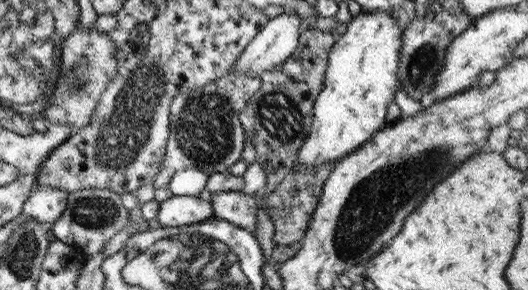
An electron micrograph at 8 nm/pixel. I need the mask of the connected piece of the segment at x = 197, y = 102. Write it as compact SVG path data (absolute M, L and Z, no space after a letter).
M233 65L225 75L202 88L191 87L173 96L169 108L166 150L162 157L162 169L156 178L153 177L154 189L169 184L176 171L186 167L196 167L209 177L224 173L239 160L244 146L244 131L237 114L259 86L260 78L244 74L239 77Z

